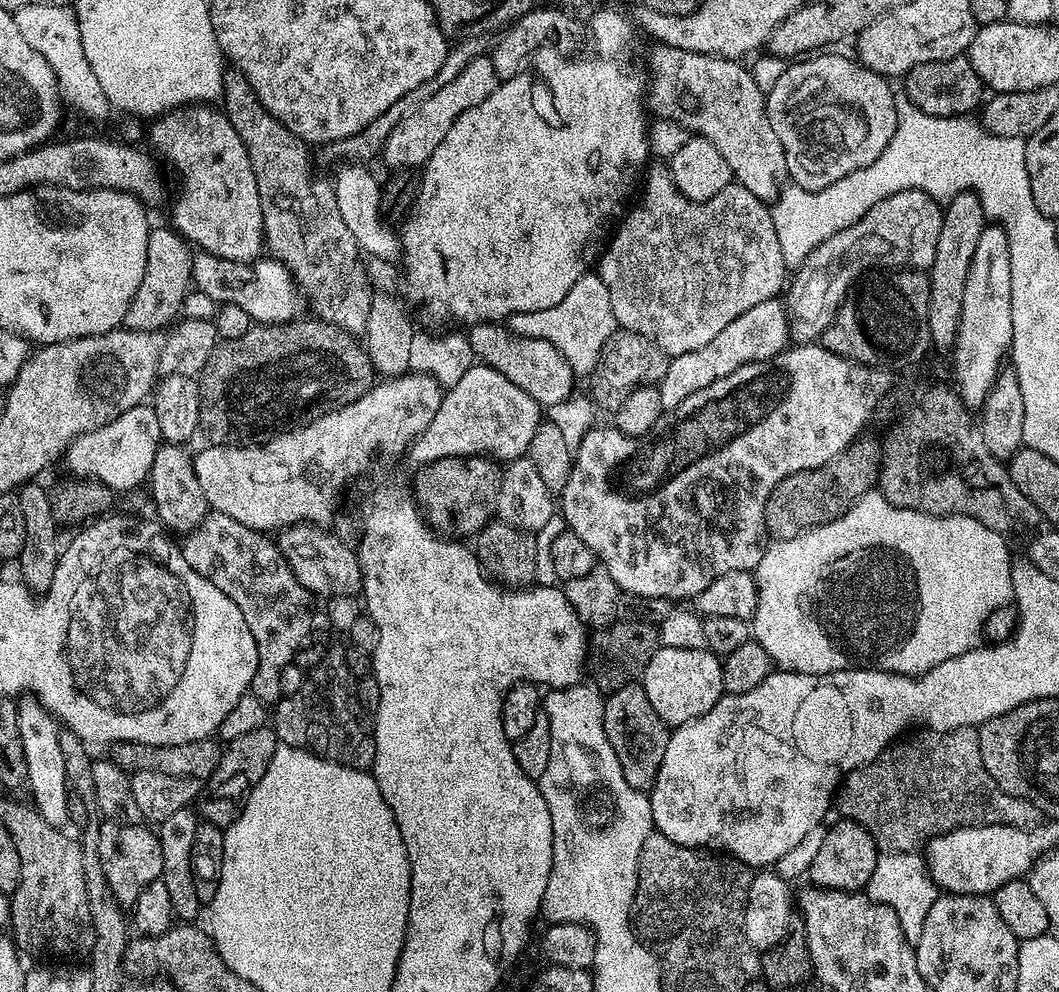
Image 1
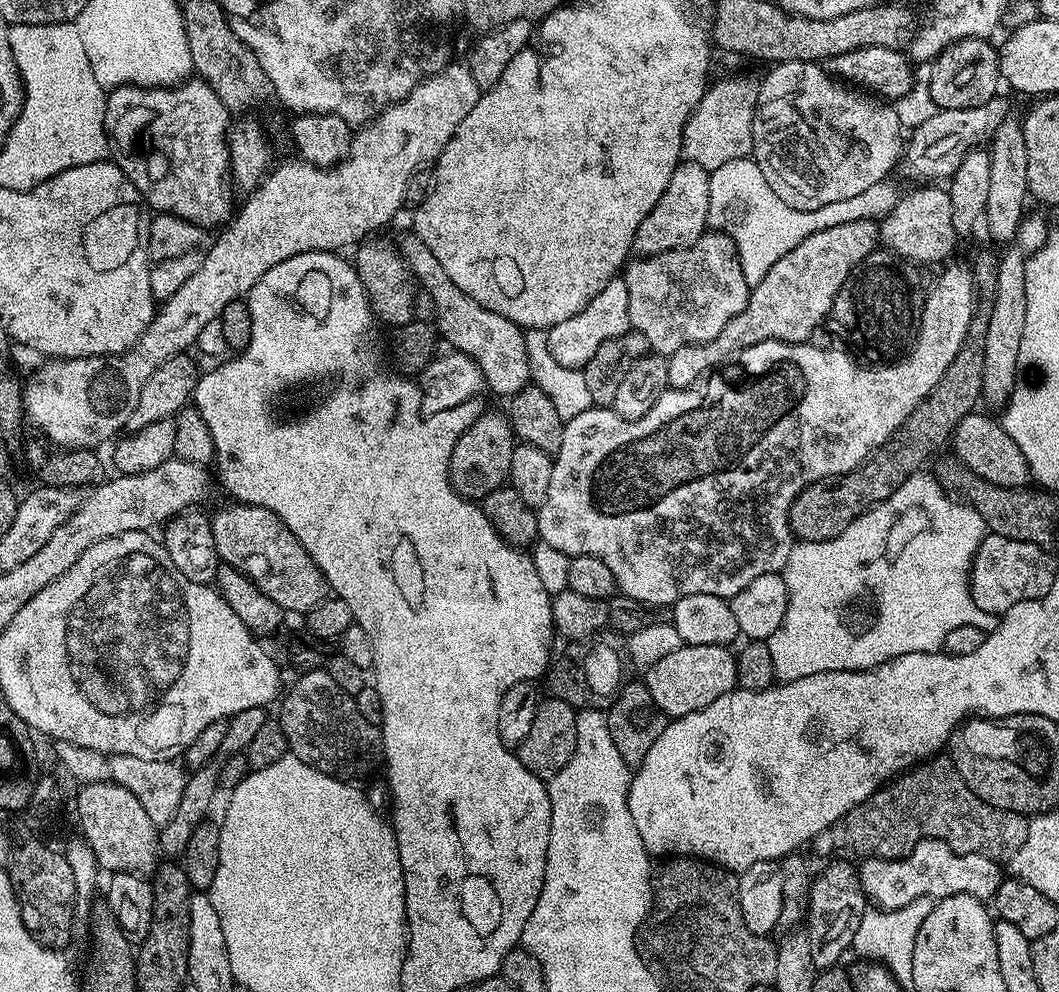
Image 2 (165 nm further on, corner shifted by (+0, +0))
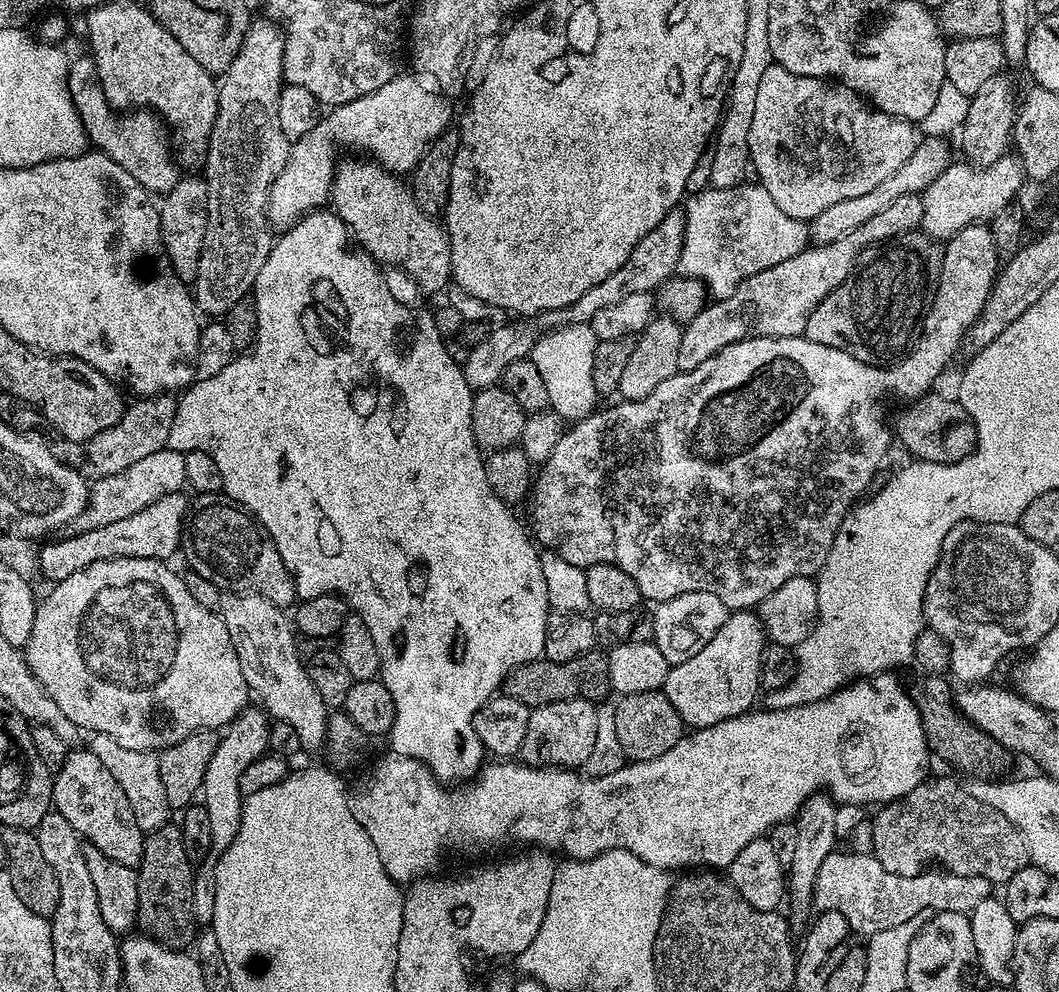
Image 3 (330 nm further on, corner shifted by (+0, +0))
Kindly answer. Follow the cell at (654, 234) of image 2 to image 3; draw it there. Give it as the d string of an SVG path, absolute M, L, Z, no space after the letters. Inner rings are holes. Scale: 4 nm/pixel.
M677 210L666 214L666 218L662 218L662 222L658 222L658 226L654 226L654 230L650 230L650 234L646 234L646 238L642 238L642 242L638 242L634 250L630 250L630 258L626 258L626 262L622 262L622 266L618 266L618 270L614 270L614 274L610 274L606 282L598 282L594 290L586 290L586 294L582 294L578 302L570 302L570 306L558 310L541 312L535 319L520 318L515 321L517 324L507 322L489 331L486 339L467 349L468 357L462 360L464 377L468 385L474 390L497 387L503 381L506 366L529 359L532 348L542 335L542 330L561 328L568 324L588 324L594 318L594 314L598 314L598 310L614 306L614 302L622 302L622 298L630 294L655 293L660 285L677 275L685 234L686 222L683 211Z

